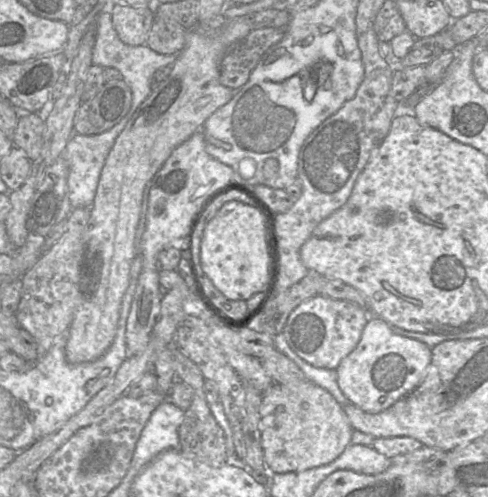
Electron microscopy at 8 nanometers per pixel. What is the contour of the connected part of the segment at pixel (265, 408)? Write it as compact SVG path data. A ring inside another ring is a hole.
M309 380L273 383L262 393L261 445L265 465L274 473L304 471L338 458L354 432L343 406L324 388Z

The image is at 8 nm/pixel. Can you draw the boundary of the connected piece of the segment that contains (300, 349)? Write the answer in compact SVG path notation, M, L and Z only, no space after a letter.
M315 295L290 313L282 332L290 348L307 363L336 370L341 360L356 348L369 317L366 309L354 303Z

